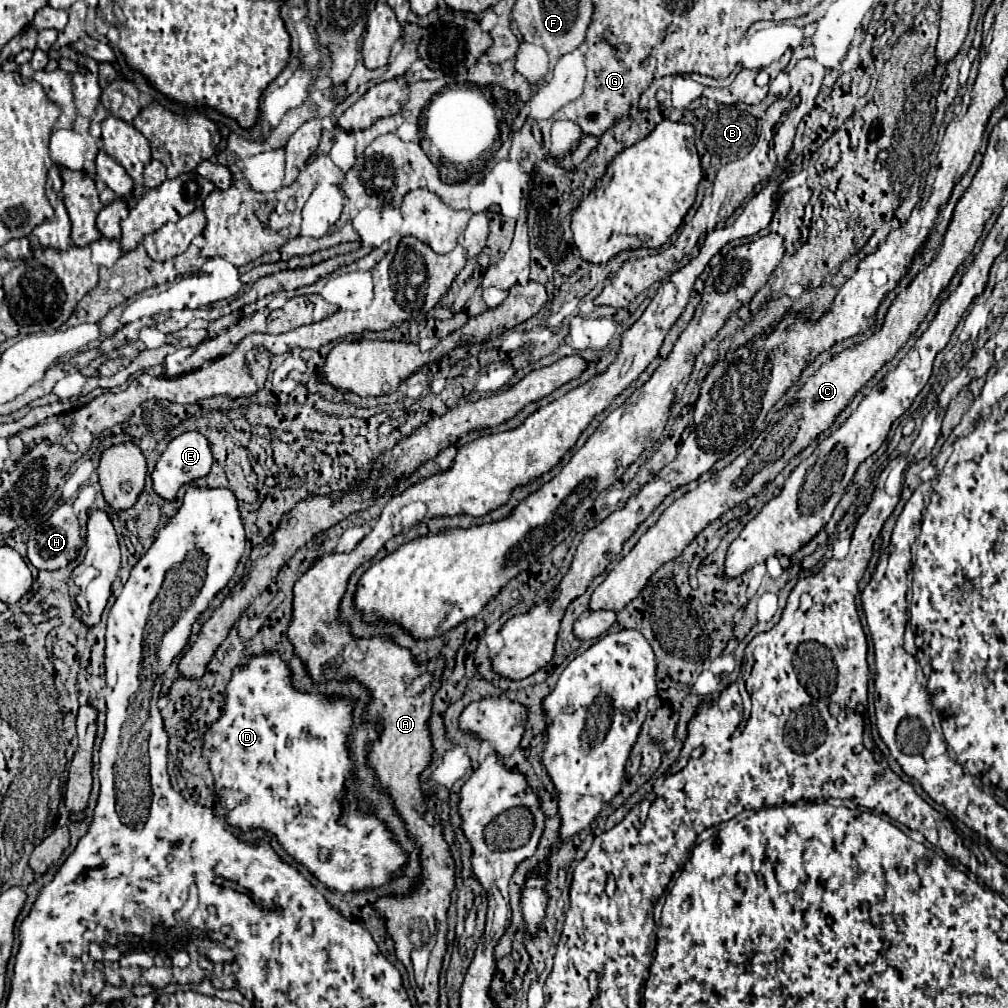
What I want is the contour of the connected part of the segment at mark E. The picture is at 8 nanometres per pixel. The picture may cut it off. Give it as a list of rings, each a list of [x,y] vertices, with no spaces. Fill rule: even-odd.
[[[187,431],[187,433],[181,433],[179,437],[175,437],[167,449],[161,453],[157,465],[155,465],[155,471],[153,471],[153,491],[157,495],[161,495],[163,499],[175,499],[177,491],[181,485],[185,483],[191,483],[193,479],[199,479],[199,477],[205,477],[211,469],[211,463],[213,463],[213,453],[211,453],[211,443],[205,435],[201,435],[199,431]]]

